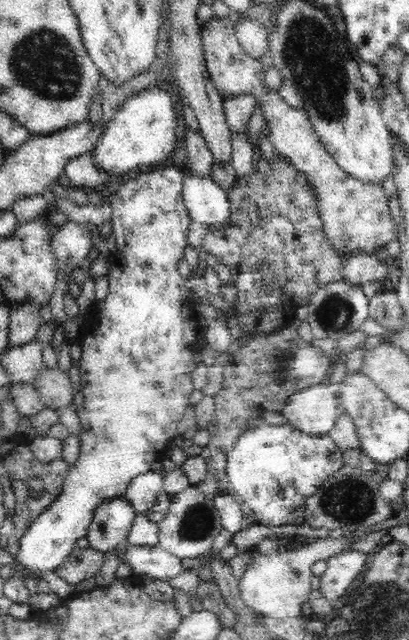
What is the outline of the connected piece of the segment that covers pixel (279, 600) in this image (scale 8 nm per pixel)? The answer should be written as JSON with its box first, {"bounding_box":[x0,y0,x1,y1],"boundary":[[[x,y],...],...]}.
{"bounding_box":[238,536,356,619],"boundary":[[[328,536],[325,539],[317,539],[314,543],[294,549],[294,551],[270,551],[264,555],[256,547],[247,549],[251,552],[253,563],[249,563],[244,575],[238,581],[242,599],[246,607],[252,609],[258,616],[264,619],[298,619],[302,617],[302,603],[309,602],[310,577],[312,565],[319,560],[328,561],[334,555],[348,550],[356,538],[332,539]]]}

